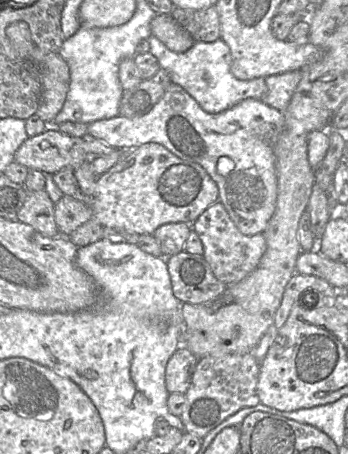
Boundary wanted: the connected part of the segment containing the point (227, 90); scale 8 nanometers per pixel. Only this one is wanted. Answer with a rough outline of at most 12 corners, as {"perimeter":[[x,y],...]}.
{"perimeter":[[222,39],[149,52],[207,113],[261,101],[265,78],[239,80]]}

